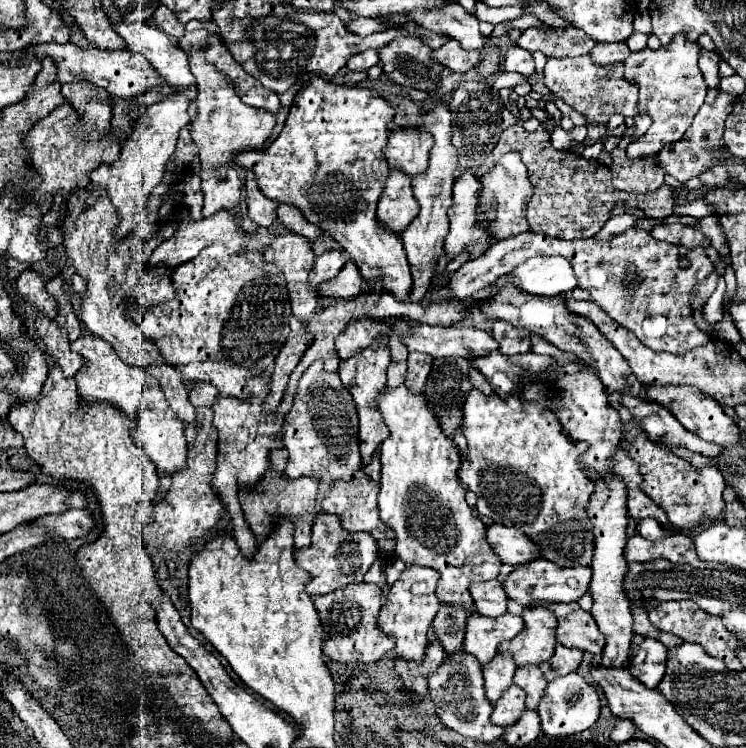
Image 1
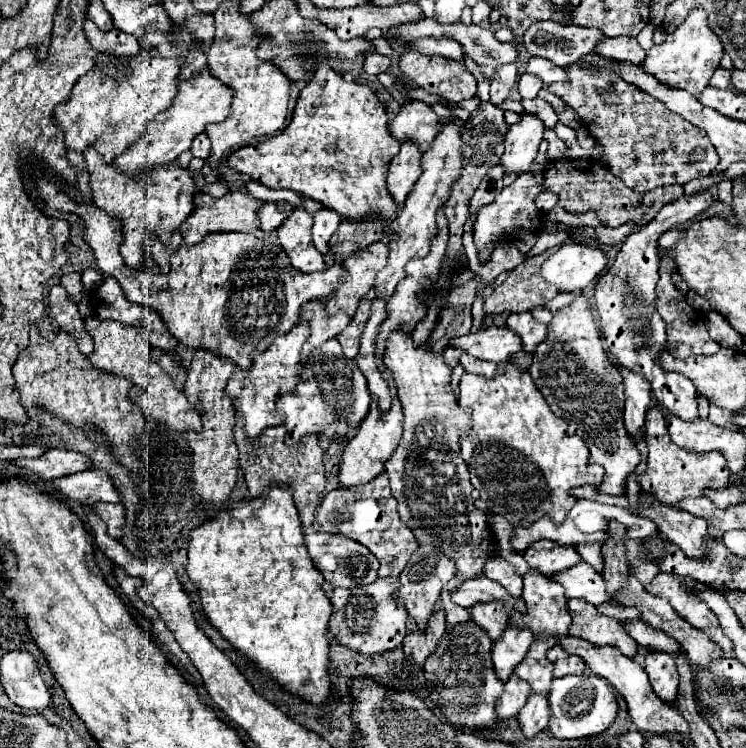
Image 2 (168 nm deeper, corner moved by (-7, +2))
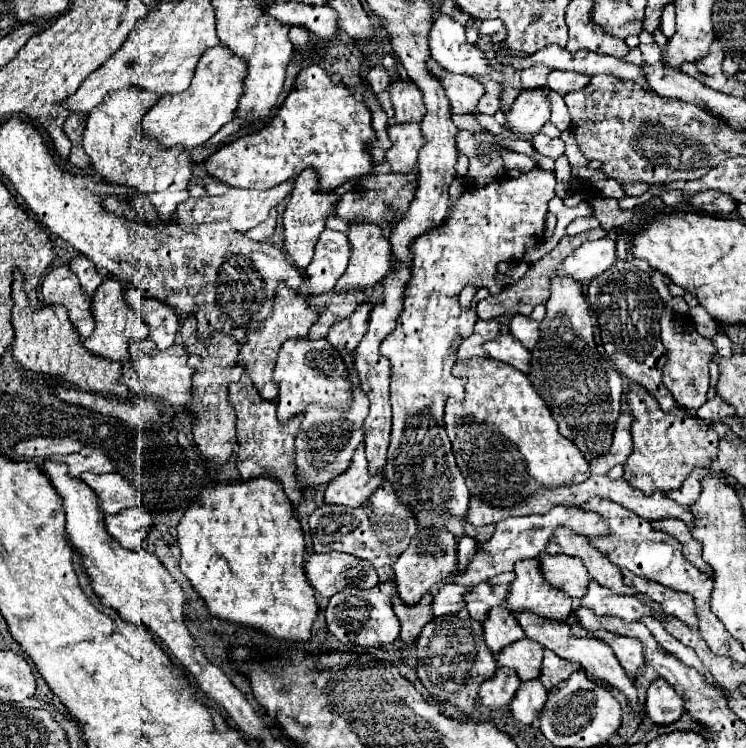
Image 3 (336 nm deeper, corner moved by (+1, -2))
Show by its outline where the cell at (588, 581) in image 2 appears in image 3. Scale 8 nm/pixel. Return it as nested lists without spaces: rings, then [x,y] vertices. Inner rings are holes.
[[[597,581],[589,583],[587,595],[581,599],[581,605],[591,607],[597,615],[613,615],[629,623],[639,621],[645,615],[653,619],[661,619],[661,615],[653,613],[653,609],[649,609],[649,605],[637,595],[613,593],[611,589],[603,589],[601,585],[597,585]]]

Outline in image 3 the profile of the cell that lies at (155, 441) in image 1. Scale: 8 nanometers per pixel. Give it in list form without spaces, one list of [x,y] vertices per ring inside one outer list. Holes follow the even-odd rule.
[[[147,337],[143,341],[131,341],[129,347],[131,347],[131,351],[129,351],[131,361],[129,361],[129,365],[123,365],[121,381],[125,385],[129,385],[131,391],[135,391],[143,397],[153,397],[157,401],[165,401],[173,407],[183,407],[191,401],[191,375],[193,375],[193,369],[187,363],[189,353],[185,351],[183,345],[171,345],[169,349],[161,351]]]

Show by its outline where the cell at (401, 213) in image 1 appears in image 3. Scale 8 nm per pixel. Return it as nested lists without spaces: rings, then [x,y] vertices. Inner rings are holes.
[[[417,121],[405,125],[391,125],[389,139],[393,141],[393,145],[387,151],[385,159],[391,165],[391,171],[407,173],[415,167],[417,153],[421,145],[425,145],[425,139],[421,137],[421,125]]]

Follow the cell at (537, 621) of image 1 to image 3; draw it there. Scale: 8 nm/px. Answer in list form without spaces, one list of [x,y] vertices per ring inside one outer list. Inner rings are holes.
[[[537,557],[517,561],[515,575],[517,577],[509,585],[509,597],[505,601],[511,611],[531,609],[533,613],[553,621],[567,621],[573,611],[573,599],[541,577]]]

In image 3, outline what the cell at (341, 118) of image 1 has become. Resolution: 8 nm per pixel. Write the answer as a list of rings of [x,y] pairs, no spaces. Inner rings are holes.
[[[309,65],[301,69],[297,75],[291,93],[279,107],[277,115],[259,131],[243,135],[223,147],[219,147],[211,157],[205,159],[205,169],[207,173],[231,187],[241,187],[241,189],[271,189],[291,177],[297,177],[303,169],[311,167],[319,173],[319,183],[323,189],[335,189],[341,183],[351,181],[353,177],[363,177],[373,171],[373,161],[371,155],[365,151],[365,143],[373,141],[373,127],[371,127],[371,113],[363,101],[357,101],[349,89],[341,83],[333,83],[331,77],[319,67],[319,65]]]

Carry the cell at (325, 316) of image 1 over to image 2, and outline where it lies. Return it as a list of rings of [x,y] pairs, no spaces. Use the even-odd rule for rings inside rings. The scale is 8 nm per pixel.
[[[377,241],[369,245],[365,251],[361,251],[359,255],[345,259],[347,275],[341,279],[341,285],[325,303],[327,315],[345,311],[349,317],[353,317],[359,301],[373,287],[377,271],[387,265],[387,255],[389,255],[387,243]]]

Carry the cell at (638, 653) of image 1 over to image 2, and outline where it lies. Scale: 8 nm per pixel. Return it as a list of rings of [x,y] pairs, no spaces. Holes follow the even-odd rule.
[[[647,653],[645,671],[649,675],[653,691],[663,701],[673,703],[677,697],[677,683],[679,683],[675,659],[669,657],[669,653]]]

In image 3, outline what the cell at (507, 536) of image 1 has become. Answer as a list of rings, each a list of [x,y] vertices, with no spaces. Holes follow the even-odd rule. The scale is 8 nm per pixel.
[[[539,555],[545,579],[573,599],[581,599],[591,581],[583,561],[569,555]]]

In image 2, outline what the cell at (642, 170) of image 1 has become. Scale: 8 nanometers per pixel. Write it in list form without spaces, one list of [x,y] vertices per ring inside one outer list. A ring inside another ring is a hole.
[[[589,53],[581,61],[575,61],[573,65],[565,67],[565,71],[569,73],[569,81],[551,83],[547,89],[575,109],[575,113],[583,119],[583,127],[591,133],[591,137],[595,137],[595,141],[599,141],[605,147],[603,163],[629,189],[645,193],[663,185],[685,185],[691,179],[707,177],[715,169],[715,165],[719,163],[717,151],[709,137],[701,133],[701,129],[697,129],[683,117],[677,117],[677,113],[669,113],[669,109],[661,101],[649,97],[649,93],[645,93],[643,89],[637,89],[637,85],[629,85],[625,79],[617,77],[617,73],[613,73],[611,59],[601,57],[597,53]],[[581,61],[589,61],[589,69],[581,69]]]

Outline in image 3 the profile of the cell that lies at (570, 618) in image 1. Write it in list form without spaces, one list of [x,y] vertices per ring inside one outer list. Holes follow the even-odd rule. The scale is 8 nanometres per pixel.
[[[569,619],[569,623],[573,625],[573,633],[583,635],[583,637],[597,637],[601,641],[605,641],[617,655],[621,667],[627,671],[627,675],[635,675],[643,665],[645,665],[645,657],[643,657],[643,645],[637,639],[629,639],[629,637],[621,637],[609,631],[585,631],[575,619]]]

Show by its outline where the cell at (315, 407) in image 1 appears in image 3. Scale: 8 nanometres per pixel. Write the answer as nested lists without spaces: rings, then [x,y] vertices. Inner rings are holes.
[[[297,337],[285,341],[277,357],[273,377],[279,383],[277,399],[279,421],[287,421],[289,417],[305,411],[309,403],[317,403],[321,407],[345,407],[353,401],[351,383],[345,377],[345,363],[339,357],[337,349],[327,339],[313,341],[307,337]]]

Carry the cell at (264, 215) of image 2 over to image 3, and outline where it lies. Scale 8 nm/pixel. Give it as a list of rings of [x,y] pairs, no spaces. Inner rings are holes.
[[[273,209],[263,223],[259,223],[257,227],[253,227],[253,229],[251,229],[249,233],[245,233],[245,235],[249,235],[251,239],[257,239],[257,241],[263,241],[263,239],[269,239],[269,237],[273,235],[275,227],[277,227],[277,209]]]

